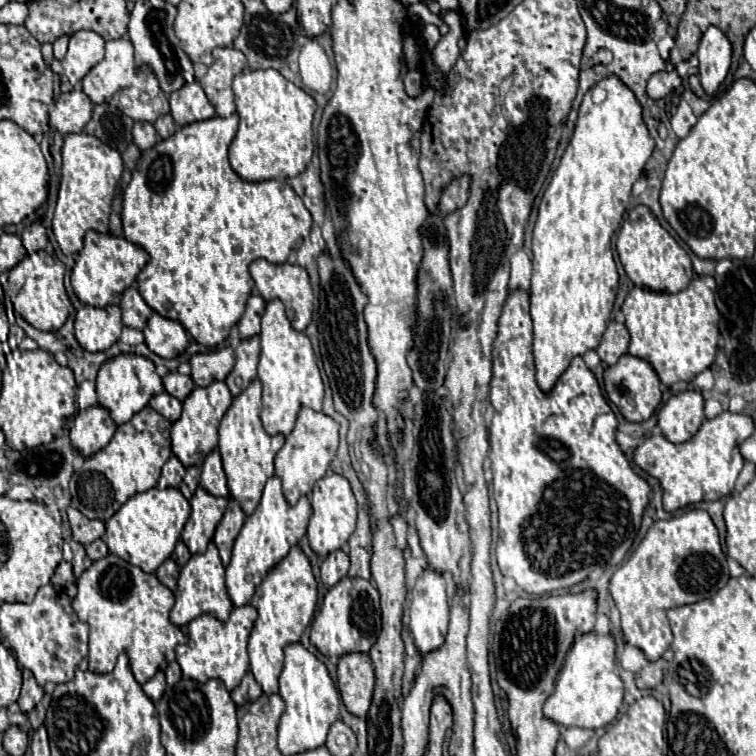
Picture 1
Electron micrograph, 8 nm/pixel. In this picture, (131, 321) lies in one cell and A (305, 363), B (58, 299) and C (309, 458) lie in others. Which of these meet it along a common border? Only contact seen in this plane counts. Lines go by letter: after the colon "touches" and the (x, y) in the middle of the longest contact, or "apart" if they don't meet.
A: apart
B: apart
C: apart

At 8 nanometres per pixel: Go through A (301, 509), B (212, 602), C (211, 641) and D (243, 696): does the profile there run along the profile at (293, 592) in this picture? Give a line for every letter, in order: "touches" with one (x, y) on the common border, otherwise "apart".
A: touches (270, 571)
B: apart
C: touches (250, 633)
D: touches (256, 681)

